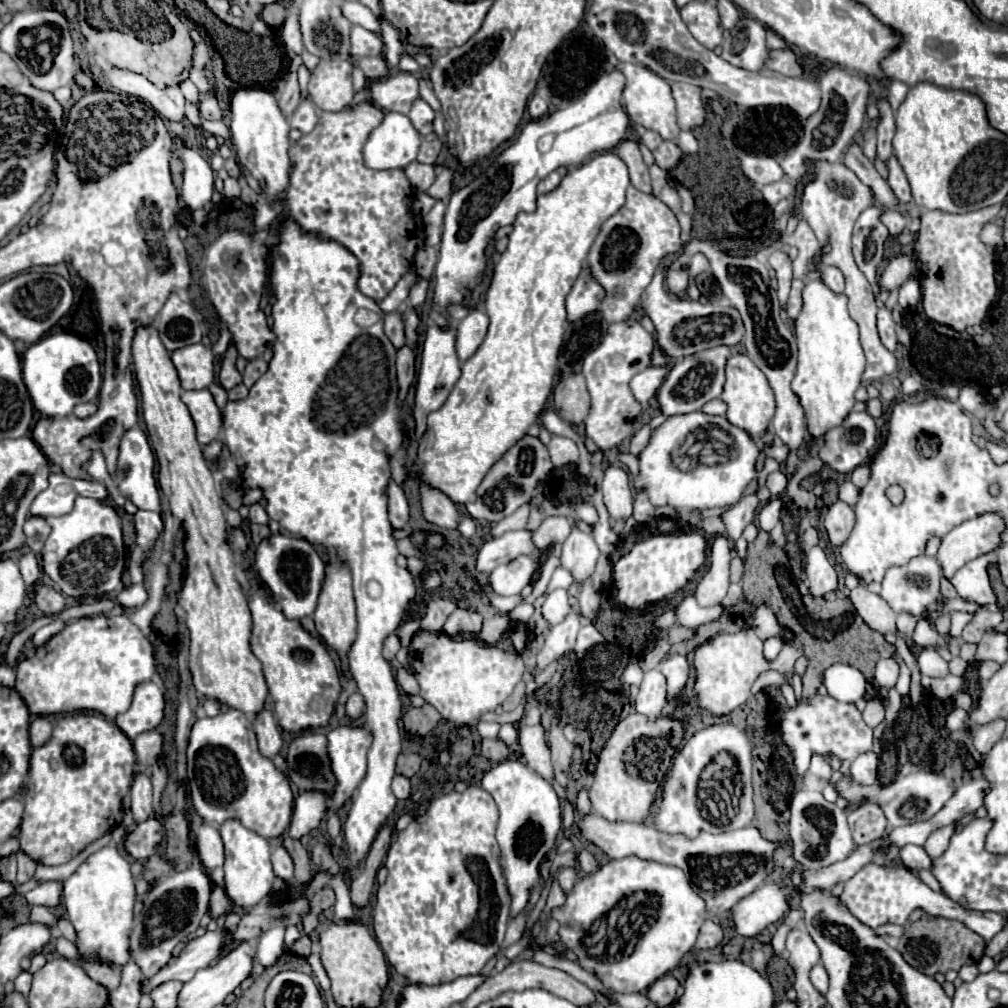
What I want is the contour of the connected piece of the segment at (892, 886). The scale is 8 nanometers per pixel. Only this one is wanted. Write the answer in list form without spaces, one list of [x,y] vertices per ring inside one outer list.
[[[870,862],[870,866],[864,866],[858,874],[854,874],[846,884],[844,884],[844,896],[842,902],[848,906],[848,910],[866,926],[878,928],[882,924],[904,924],[908,916],[914,910],[922,910],[932,916],[942,916],[942,918],[952,918],[964,922],[972,932],[984,938],[984,942],[990,942],[994,934],[998,934],[1006,920],[1002,914],[994,912],[974,912],[974,910],[964,910],[950,898],[946,898],[942,892],[934,892],[928,884],[924,884],[912,870],[908,868],[894,868],[878,862]]]

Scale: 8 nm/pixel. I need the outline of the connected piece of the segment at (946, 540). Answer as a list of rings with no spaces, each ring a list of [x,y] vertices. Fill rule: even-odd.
[[[986,512],[950,530],[942,538],[942,546],[938,550],[942,574],[952,578],[954,572],[960,570],[966,562],[994,552],[1002,542],[1004,528],[1006,520],[1000,512]]]

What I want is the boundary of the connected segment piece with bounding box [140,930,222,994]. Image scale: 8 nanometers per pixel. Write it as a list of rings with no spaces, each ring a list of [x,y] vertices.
[[[222,930],[206,932],[204,936],[190,940],[186,948],[180,952],[180,956],[172,958],[158,974],[154,974],[154,978],[140,980],[140,992],[150,994],[154,986],[160,986],[162,982],[170,980],[188,982],[196,974],[196,970],[210,966],[210,962],[222,954],[220,944],[222,944]]]

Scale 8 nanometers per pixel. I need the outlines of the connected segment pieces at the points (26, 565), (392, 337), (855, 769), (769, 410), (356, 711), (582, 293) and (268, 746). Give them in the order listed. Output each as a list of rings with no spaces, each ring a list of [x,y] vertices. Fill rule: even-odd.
[[[26,552],[20,556],[20,572],[22,572],[22,578],[26,582],[26,604],[30,604],[30,596],[32,596],[32,588],[34,584],[40,580],[40,568],[38,568],[38,560],[32,552]]]
[[[398,310],[384,316],[384,330],[388,340],[394,344],[394,348],[400,350],[404,346],[404,322]]]
[[[866,752],[860,754],[850,768],[852,778],[860,784],[860,786],[870,786],[878,780],[878,756],[874,752]]]
[[[734,354],[726,364],[726,384],[722,392],[722,400],[728,404],[726,420],[750,434],[754,442],[758,442],[770,424],[770,418],[774,416],[774,392],[770,390],[770,384],[766,382],[766,376],[754,362],[744,354]]]
[[[354,692],[346,702],[346,714],[348,714],[350,718],[358,718],[358,716],[362,714],[362,708],[364,708],[364,698],[362,698],[358,692]]]
[[[582,270],[580,278],[574,282],[574,288],[572,292],[568,294],[568,300],[566,300],[566,310],[568,310],[568,320],[574,322],[578,318],[582,318],[584,314],[588,312],[594,312],[600,304],[600,298],[604,296],[602,292],[602,286],[596,284],[588,270]]]
[[[266,704],[264,710],[254,718],[254,730],[258,736],[260,754],[266,758],[274,758],[282,748],[282,736],[276,726],[276,720],[272,716],[270,704]]]

